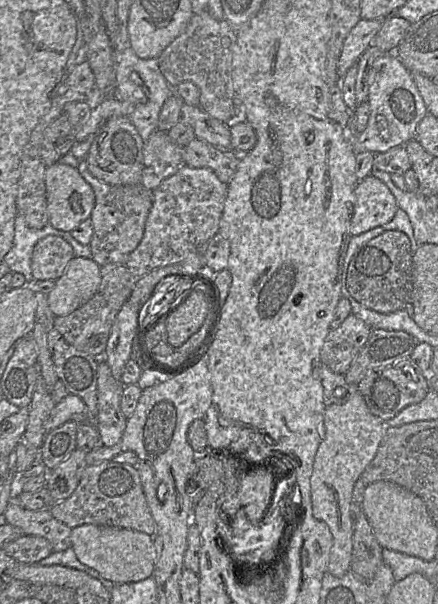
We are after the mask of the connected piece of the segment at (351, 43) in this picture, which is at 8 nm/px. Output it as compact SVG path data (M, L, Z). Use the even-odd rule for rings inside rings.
M360 19L347 35L339 57L337 73L343 78L351 66L355 65L359 57L370 46L373 38L380 30L384 19Z

